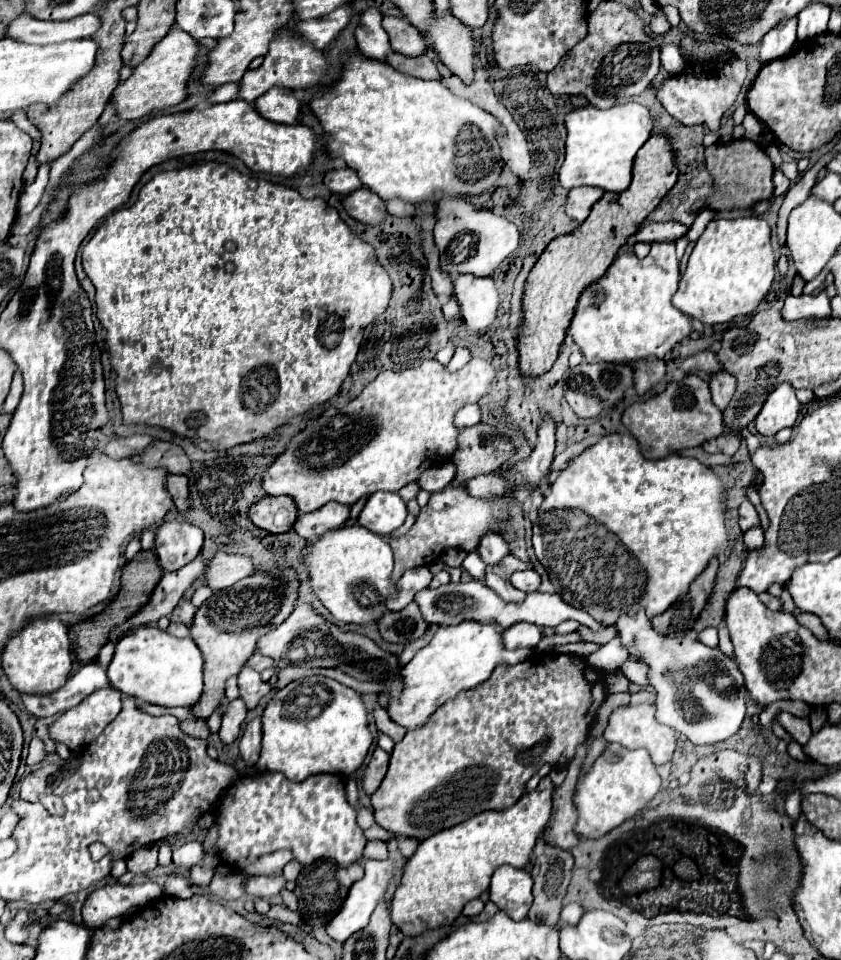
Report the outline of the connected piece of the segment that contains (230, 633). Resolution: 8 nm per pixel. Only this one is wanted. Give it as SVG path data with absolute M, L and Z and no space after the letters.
M283 569L279 577L275 575L251 575L241 579L239 583L213 593L195 613L191 625L191 637L203 653L205 661L205 687L195 705L191 705L191 713L199 719L207 719L221 697L225 697L225 681L231 675L237 675L249 655L255 653L255 643L261 635L279 627L293 611L297 599L299 581L293 569Z

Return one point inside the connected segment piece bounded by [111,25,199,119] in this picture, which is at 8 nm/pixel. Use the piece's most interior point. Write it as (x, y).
(160, 81)

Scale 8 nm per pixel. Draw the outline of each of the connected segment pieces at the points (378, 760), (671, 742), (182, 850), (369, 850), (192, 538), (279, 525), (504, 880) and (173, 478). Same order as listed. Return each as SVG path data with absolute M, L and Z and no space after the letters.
M377 747L373 751L373 757L365 769L365 775L363 775L363 789L367 795L371 795L383 781L385 773L387 773L387 767L389 767L389 753L385 753L381 747Z
M649 703L625 705L625 707L613 709L613 713L609 715L609 723L607 723L603 737L607 743L619 743L627 749L645 749L651 755L655 765L671 761L675 743L679 739L679 735L671 727L665 727L655 719L655 705L649 705Z
M197 841L183 843L181 847L173 849L173 863L175 867L193 867L203 859L203 847Z
M369 841L365 847L363 859L385 859L387 857L387 843L385 841Z
M165 521L157 529L155 555L163 571L175 571L191 563L203 547L203 531L187 521Z
M263 497L259 503L249 507L249 519L255 527L271 531L271 533L285 533L297 519L297 507L289 497Z
M503 865L493 873L489 893L491 901L501 911L505 911L513 921L521 921L527 917L531 907L531 887L533 879L525 869Z
M167 475L165 489L173 497L179 511L187 511L189 507L189 489L187 489L187 477L185 475Z

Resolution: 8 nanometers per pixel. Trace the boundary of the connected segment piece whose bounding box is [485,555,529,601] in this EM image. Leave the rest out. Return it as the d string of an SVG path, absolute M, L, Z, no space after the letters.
M507 555L501 563L487 565L487 569L485 569L485 585L491 587L505 601L521 601L521 599L525 599L525 593L513 589L509 579L511 579L511 575L515 571L523 571L523 569L529 569L529 565L521 563L513 555Z

